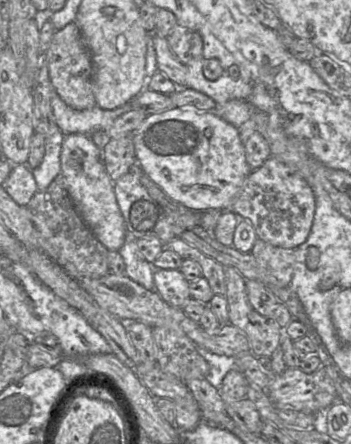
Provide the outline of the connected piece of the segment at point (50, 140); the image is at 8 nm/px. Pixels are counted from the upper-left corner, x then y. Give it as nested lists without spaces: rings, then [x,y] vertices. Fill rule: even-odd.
[[[56,130],[45,138],[45,154],[39,166],[32,169],[32,174],[39,191],[45,190],[54,178],[61,173],[60,155],[64,134]]]

